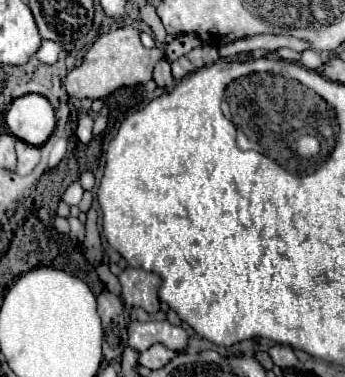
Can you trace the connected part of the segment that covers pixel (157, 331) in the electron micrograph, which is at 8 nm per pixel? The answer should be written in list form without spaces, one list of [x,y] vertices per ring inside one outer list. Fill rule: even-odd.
[[[131,321],[127,325],[129,347],[143,353],[155,343],[163,343],[173,351],[183,351],[187,347],[189,336],[183,327],[169,321]]]

